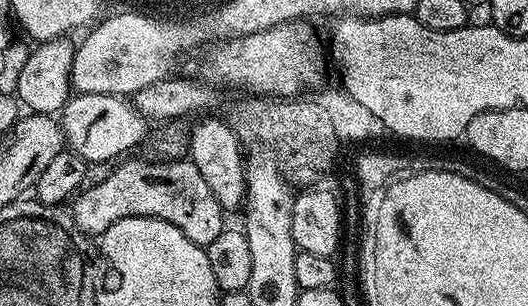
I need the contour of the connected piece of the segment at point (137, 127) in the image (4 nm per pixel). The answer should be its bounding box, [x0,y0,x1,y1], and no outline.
[63,94,147,164]

